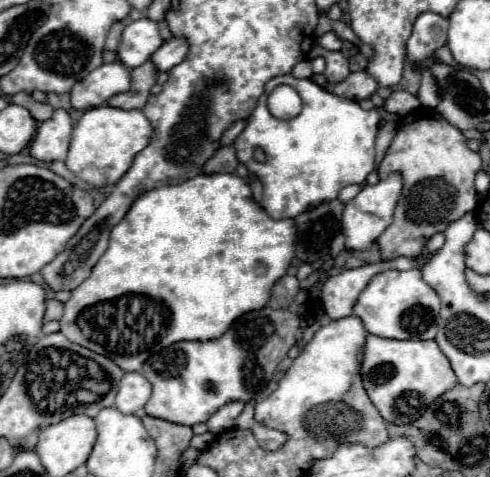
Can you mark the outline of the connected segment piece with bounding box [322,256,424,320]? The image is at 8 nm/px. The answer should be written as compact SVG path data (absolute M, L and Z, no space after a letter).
M400 256L392 262L378 262L378 264L366 264L352 270L342 270L340 274L328 278L322 288L322 302L324 310L330 320L346 318L352 314L352 308L360 296L360 292L368 286L370 278L378 272L384 272L388 268L396 270L408 270L408 268L422 268L424 262L414 262L406 256Z

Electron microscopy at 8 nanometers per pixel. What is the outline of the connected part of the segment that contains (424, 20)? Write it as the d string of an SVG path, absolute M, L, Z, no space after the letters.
M422 12L418 20L414 22L412 36L408 38L406 50L410 62L418 64L434 54L440 46L446 44L446 32L448 32L448 18L438 16L436 12Z

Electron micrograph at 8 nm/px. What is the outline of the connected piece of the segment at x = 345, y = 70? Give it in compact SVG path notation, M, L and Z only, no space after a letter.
M318 44L310 50L310 58L316 58L316 56L322 56L326 60L326 70L324 70L324 76L328 82L340 82L344 80L348 74L350 74L350 68L348 68L348 58L342 54L342 52L328 52L324 48L320 48Z

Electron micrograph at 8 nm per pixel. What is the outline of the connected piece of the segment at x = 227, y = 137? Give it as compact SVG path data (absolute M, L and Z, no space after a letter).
M239 120L235 122L228 130L224 132L220 140L220 145L228 145L234 142L239 134L244 130L246 126L246 120Z

